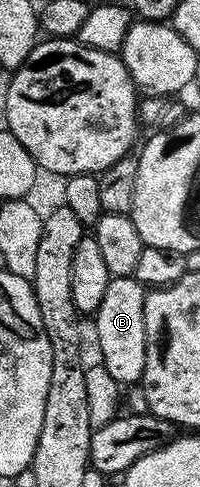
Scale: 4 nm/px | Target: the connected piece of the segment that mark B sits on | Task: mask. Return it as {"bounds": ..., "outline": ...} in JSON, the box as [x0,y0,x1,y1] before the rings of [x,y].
{"bounds":[93,276,147,385],"outline":[[[127,276],[113,277],[105,289],[105,297],[101,297],[101,305],[93,313],[95,319],[95,339],[99,342],[101,365],[120,385],[135,385],[143,378],[145,369],[145,297],[147,291],[138,279]]]}

